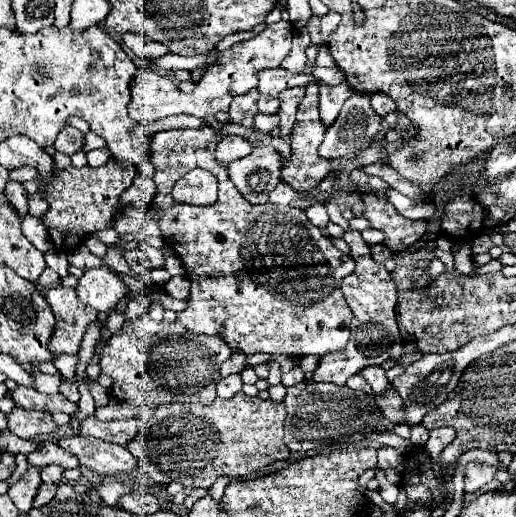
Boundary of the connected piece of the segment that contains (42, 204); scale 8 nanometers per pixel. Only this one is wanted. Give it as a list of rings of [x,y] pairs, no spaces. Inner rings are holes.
[[[36,192],[30,200],[28,200],[28,206],[30,206],[30,216],[34,216],[34,218],[38,218],[38,220],[42,220],[42,216],[46,214],[46,210],[48,210],[48,204],[46,204],[46,198],[44,198],[44,194],[42,192]]]

